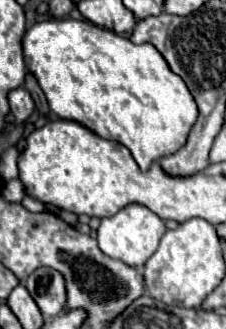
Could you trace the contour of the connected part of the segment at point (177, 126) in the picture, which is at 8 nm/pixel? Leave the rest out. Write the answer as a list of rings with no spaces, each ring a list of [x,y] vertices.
[[[65,17],[35,23],[23,37],[23,55],[27,69],[37,77],[57,117],[79,121],[99,137],[123,143],[133,153],[141,171],[147,171],[153,161],[185,147],[187,135],[199,117],[197,103],[185,81],[169,69],[167,61],[153,45],[135,45],[127,37],[101,29],[89,21]]]

